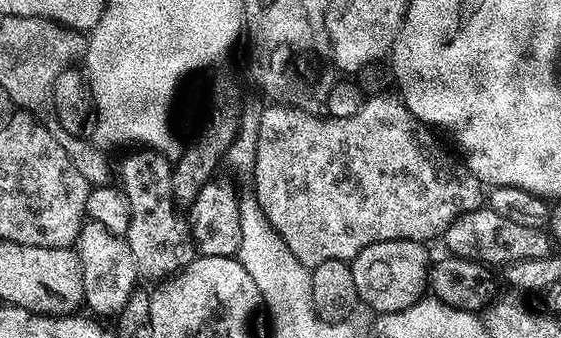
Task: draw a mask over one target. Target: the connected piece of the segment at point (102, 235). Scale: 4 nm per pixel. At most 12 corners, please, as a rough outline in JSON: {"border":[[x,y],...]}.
{"border":[[81,228],[84,306],[120,315],[139,283],[128,238]]}

